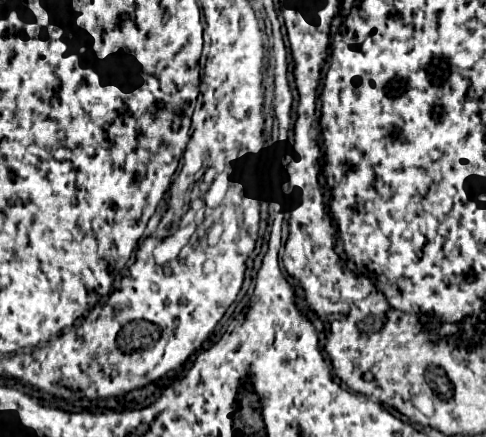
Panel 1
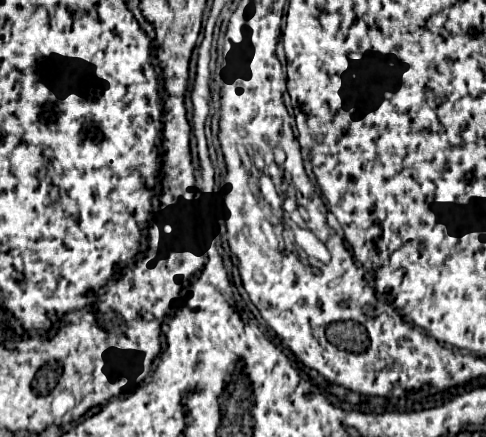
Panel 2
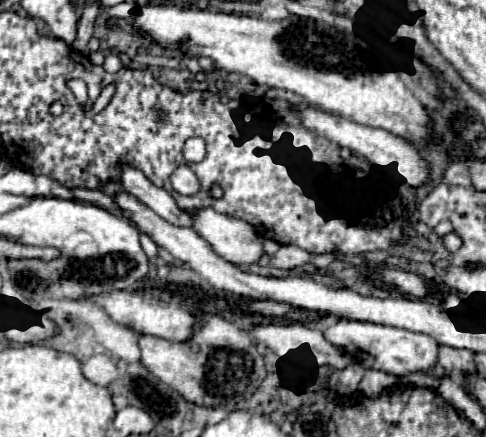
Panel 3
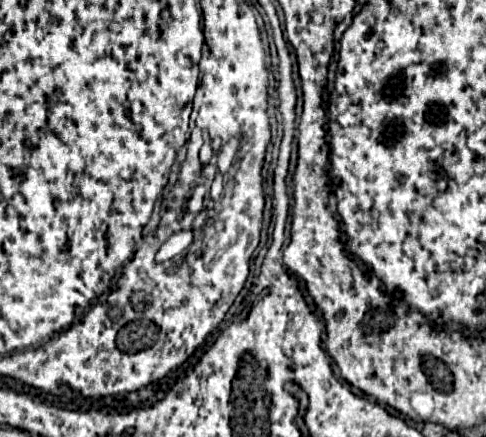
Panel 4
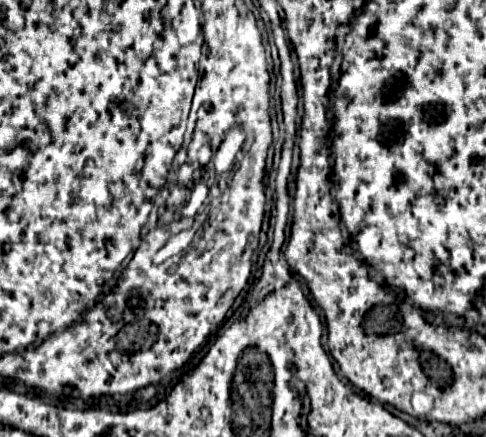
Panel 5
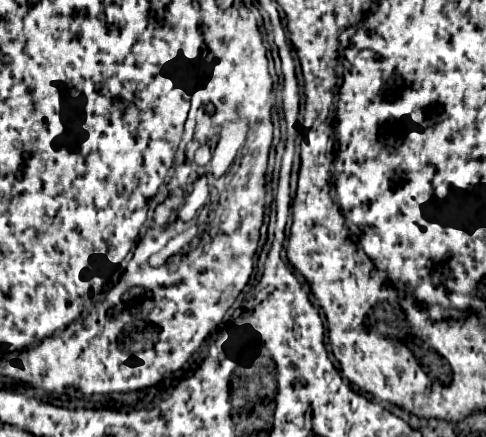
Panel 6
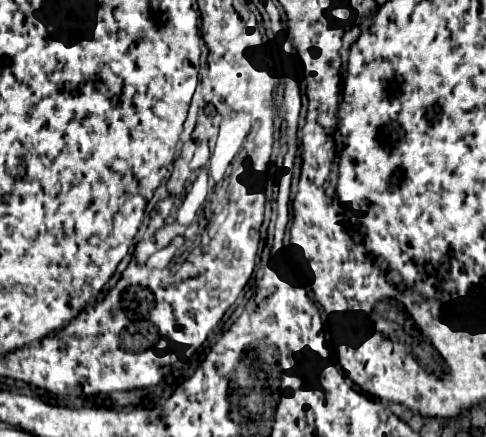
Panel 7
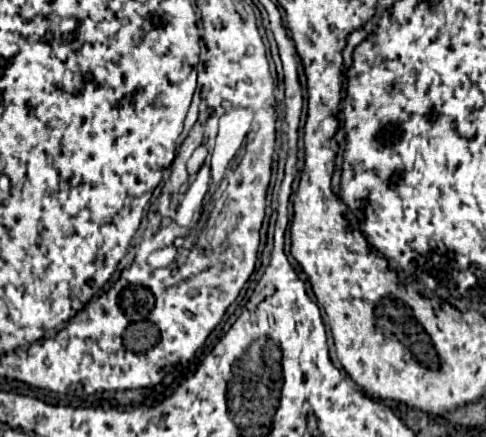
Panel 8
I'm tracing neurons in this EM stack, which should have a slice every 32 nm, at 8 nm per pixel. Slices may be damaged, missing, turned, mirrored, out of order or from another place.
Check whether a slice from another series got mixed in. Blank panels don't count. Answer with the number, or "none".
3

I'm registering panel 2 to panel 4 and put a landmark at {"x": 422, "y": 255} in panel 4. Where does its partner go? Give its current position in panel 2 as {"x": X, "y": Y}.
{"x": 63, "y": 255}

